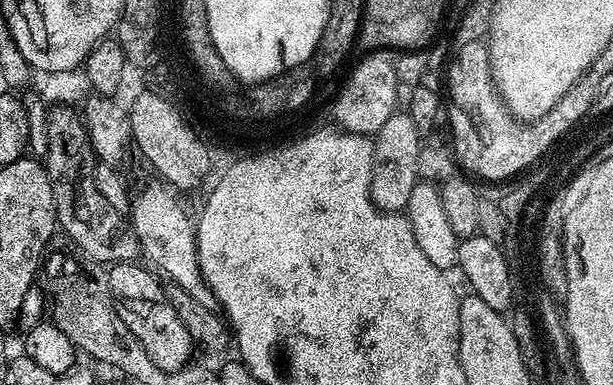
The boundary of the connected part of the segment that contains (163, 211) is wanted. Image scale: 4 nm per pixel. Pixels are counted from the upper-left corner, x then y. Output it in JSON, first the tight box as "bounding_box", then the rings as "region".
{"bounding_box":[130,181,214,309],"region":[[[154,181],[137,192],[135,190],[130,197],[131,230],[140,243],[142,255],[165,272],[172,283],[187,290],[197,302],[214,309],[213,291],[199,270],[196,221],[183,210],[177,200],[179,198],[164,183]]]}

